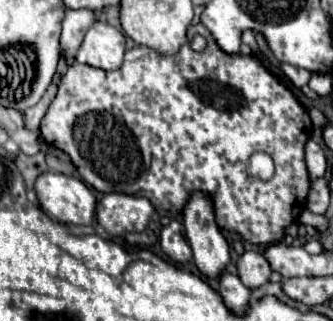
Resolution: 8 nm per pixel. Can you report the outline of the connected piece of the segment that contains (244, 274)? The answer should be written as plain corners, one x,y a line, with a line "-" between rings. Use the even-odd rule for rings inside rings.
245,251
237,261
237,269
239,269
239,279
249,289
257,289
265,285
271,275
269,261
257,251

